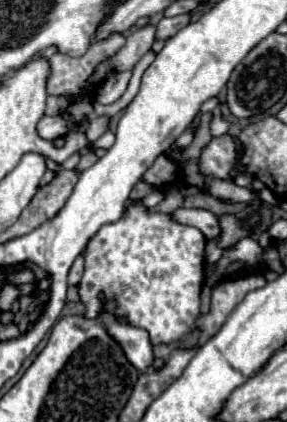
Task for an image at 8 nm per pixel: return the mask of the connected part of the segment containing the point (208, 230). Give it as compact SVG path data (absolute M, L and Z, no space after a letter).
M179 208L173 212L173 218L177 222L183 222L183 224L189 224L189 226L195 226L203 232L205 238L213 240L213 238L219 238L221 234L221 224L217 220L217 216L209 210L187 210L187 208Z

